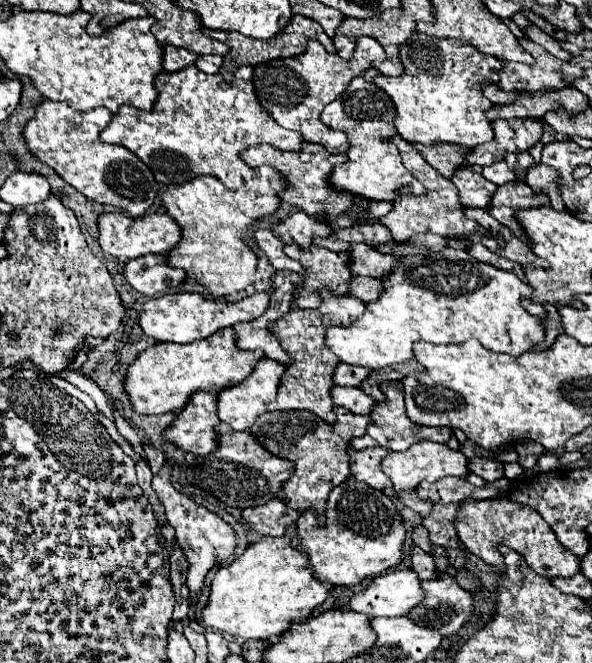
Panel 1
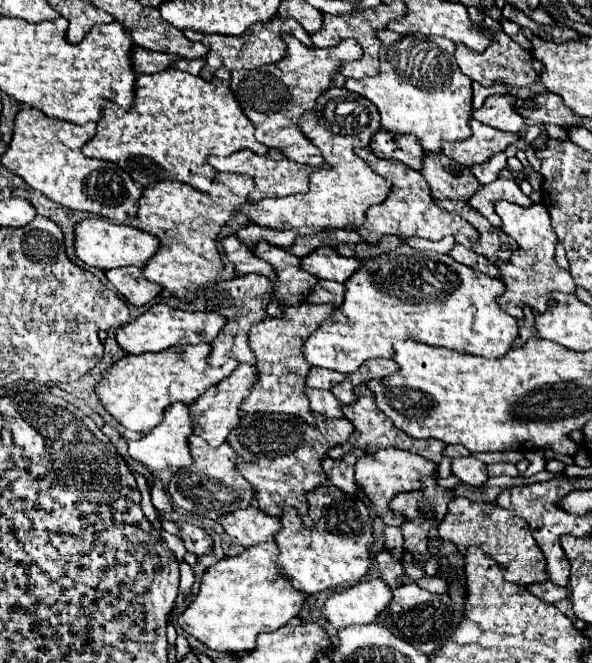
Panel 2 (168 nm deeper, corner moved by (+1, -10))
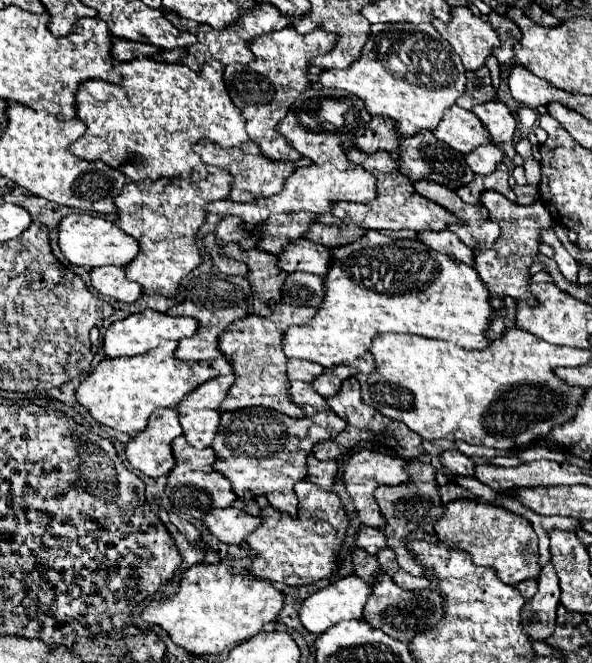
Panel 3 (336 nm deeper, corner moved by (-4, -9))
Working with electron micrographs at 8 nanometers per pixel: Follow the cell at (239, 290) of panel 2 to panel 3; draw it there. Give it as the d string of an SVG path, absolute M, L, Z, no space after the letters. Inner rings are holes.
M193 270L189 274L189 278L183 280L181 290L183 290L183 294L187 294L185 302L167 310L167 314L197 318L199 320L199 334L195 334L195 338L185 338L179 342L179 348L175 352L177 358L191 360L191 362L215 360L221 356L225 358L225 354L219 348L219 338L231 322L245 318L245 298L251 296L251 286L249 286L247 278L245 276L229 276L223 272L215 272L215 270L211 270L207 274Z

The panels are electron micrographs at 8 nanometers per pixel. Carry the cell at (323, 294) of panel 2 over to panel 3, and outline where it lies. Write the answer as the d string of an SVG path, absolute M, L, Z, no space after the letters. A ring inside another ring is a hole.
M293 272L283 286L283 302L319 308L325 300L325 290L325 278L307 272Z

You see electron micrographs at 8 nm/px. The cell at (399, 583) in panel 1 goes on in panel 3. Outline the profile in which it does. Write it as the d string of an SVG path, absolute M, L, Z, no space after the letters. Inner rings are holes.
M347 576L347 578L339 578L337 582L329 584L327 588L315 592L313 596L309 596L301 610L299 610L299 618L303 622L303 626L309 630L309 632L315 632L315 634L323 634L327 632L331 626L335 626L337 622L343 622L343 620L361 620L363 618L363 608L367 604L367 600L371 598L373 594L373 584L365 582L363 578L359 576Z

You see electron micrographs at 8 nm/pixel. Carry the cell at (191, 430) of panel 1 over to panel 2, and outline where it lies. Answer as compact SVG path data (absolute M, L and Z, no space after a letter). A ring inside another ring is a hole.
M174 403L166 409L166 415L162 417L162 423L158 423L158 427L154 427L142 439L128 443L128 455L134 461L142 463L148 471L156 471L164 467L188 467L192 465L192 455L188 451L190 435L192 435L192 419L188 407L184 403Z

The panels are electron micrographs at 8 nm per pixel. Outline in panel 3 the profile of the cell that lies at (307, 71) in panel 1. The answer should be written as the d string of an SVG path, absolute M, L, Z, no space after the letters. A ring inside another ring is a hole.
M289 26L279 32L271 32L255 38L255 42L251 44L251 52L255 54L255 60L251 64L225 66L223 78L229 96L245 116L249 138L261 146L261 152L267 158L289 160L289 162L297 162L303 158L297 150L293 150L293 146L285 140L285 136L277 132L277 124L287 116L291 106L299 100L299 94L311 88L311 80L307 78L311 60L329 54L337 46L337 40L339 40L337 34L325 30L315 30L303 36L297 34L293 26Z

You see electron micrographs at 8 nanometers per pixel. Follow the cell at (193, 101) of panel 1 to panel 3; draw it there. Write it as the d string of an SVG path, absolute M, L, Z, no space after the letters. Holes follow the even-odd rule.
M113 58L113 64L115 64L115 70L119 70L123 74L123 86L115 86L115 84L109 84L109 82L99 82L99 80L91 80L91 82L85 82L81 88L79 88L79 110L77 110L77 118L83 120L87 124L87 132L83 134L83 138L79 138L75 144L71 144L71 152L83 160L103 160L107 166L111 168L117 168L119 172L123 172L127 178L131 178L131 182L141 182L141 180L157 180L157 178L179 178L179 176L191 176L193 170L197 170L197 166L201 164L201 158L199 154L193 152L193 146L199 144L199 142L213 142L215 146L219 148L243 148L247 144L247 130L245 130L245 118L241 114L239 108L235 108L235 104L231 102L229 94L227 94L227 88L225 88L225 82L223 82L223 68L217 64L217 62L207 62L203 66L201 72L193 72L189 70L185 64L167 64L167 62L159 62L159 60L153 60L153 58L143 58L143 60L135 60L135 62L119 62Z

